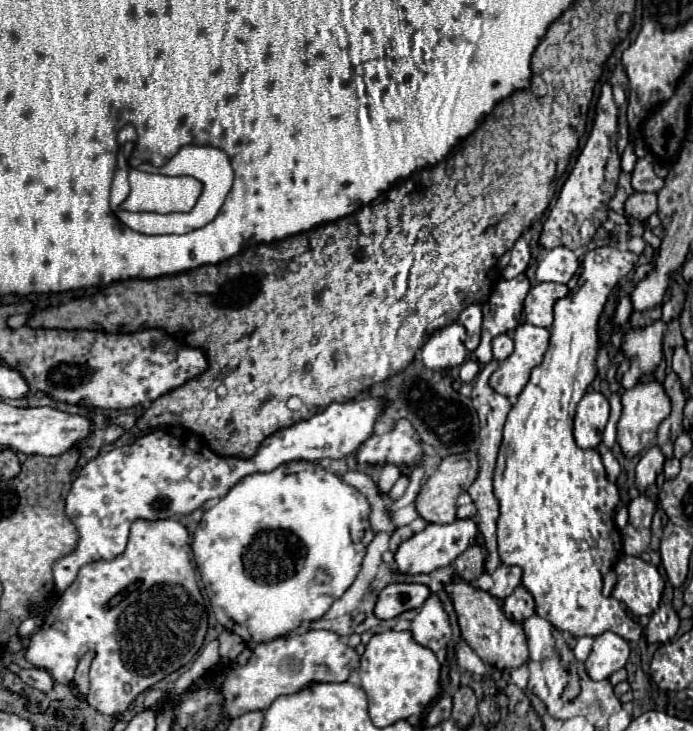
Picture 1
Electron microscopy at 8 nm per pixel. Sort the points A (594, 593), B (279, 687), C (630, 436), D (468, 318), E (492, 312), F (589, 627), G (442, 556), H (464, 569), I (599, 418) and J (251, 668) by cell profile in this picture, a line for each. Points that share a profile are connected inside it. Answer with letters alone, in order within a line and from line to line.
A F
B J
C
D
E
G
H
I

